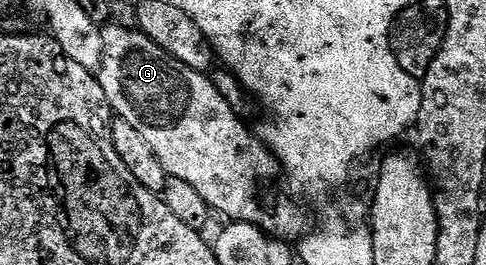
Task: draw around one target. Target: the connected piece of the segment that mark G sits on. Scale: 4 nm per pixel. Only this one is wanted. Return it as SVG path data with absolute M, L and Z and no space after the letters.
M107 24L102 27L102 39L104 54L96 77L104 88L111 111L117 117L128 120L128 124L140 132L140 137L150 145L152 152L156 152L156 160L164 164L167 176L184 180L184 184L196 188L211 211L215 215L223 214L230 222L247 222L258 226L265 234L271 234L281 242L301 239L307 233L308 225L300 207L282 202L275 208L274 214L270 210L262 210L258 189L280 174L278 159L267 150L257 133L250 134L247 123L238 118L237 112L228 106L228 100L220 96L210 76L201 70L188 68L188 64L180 64L180 60L168 56L160 44L152 44L152 40L148 40L148 36L144 36L139 29L129 30Z

